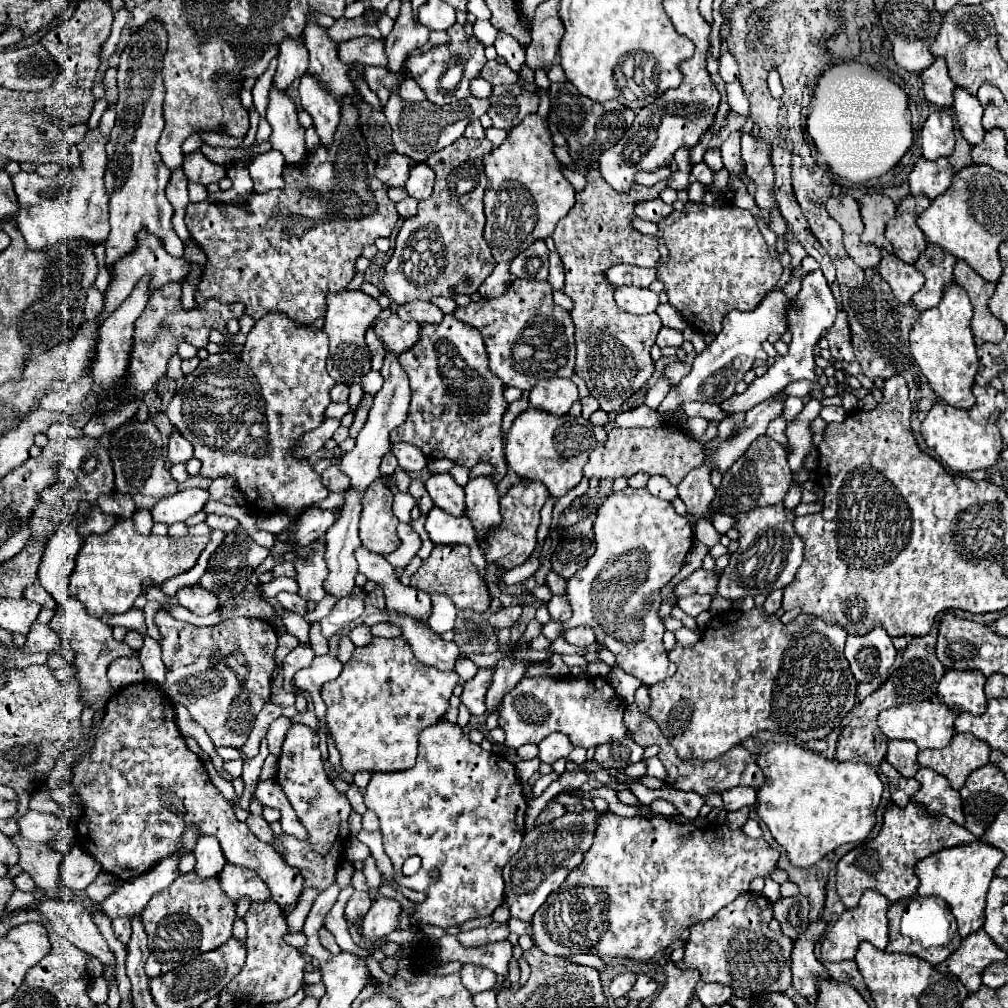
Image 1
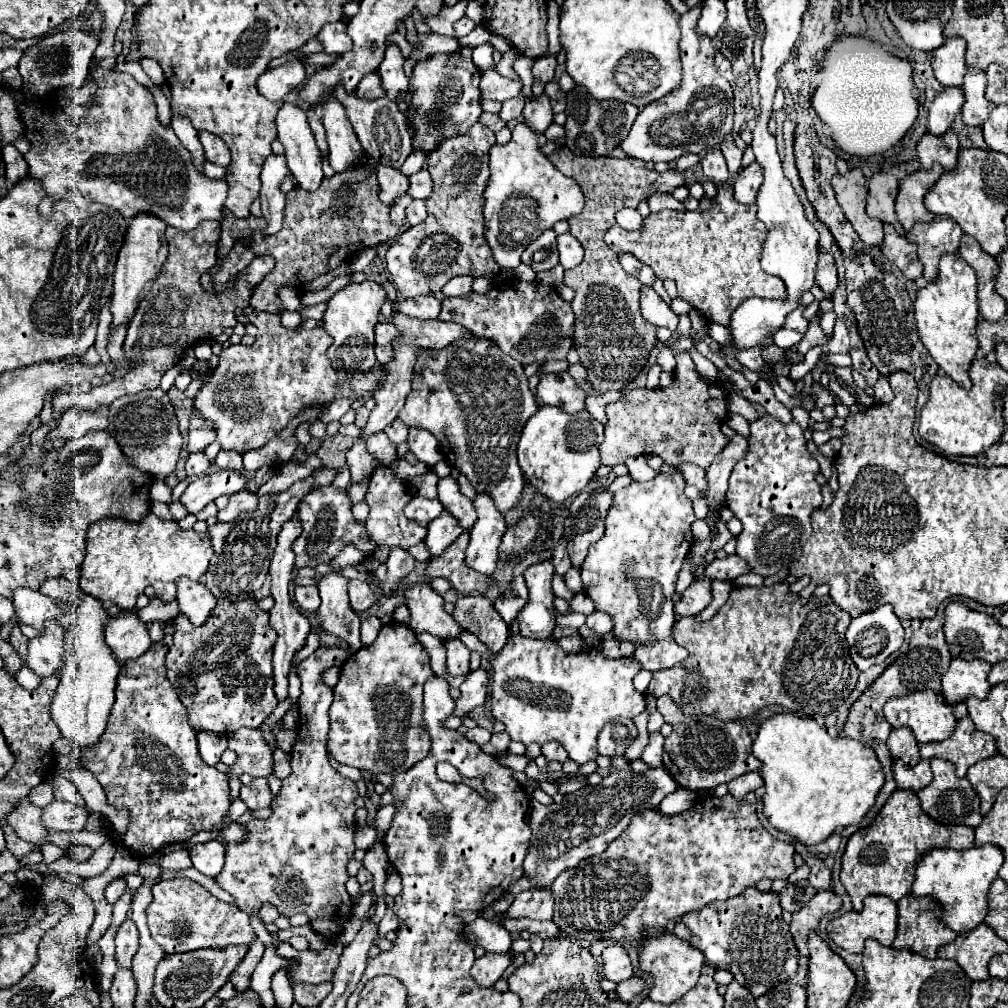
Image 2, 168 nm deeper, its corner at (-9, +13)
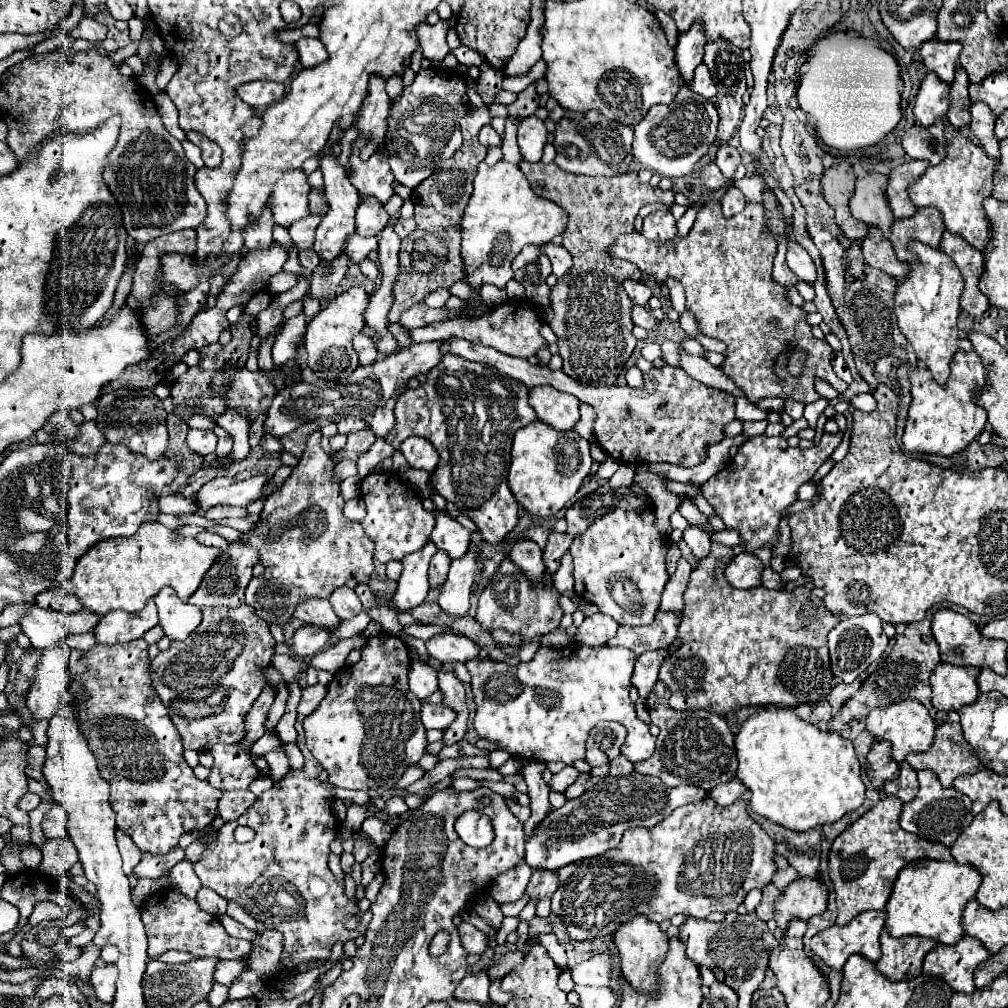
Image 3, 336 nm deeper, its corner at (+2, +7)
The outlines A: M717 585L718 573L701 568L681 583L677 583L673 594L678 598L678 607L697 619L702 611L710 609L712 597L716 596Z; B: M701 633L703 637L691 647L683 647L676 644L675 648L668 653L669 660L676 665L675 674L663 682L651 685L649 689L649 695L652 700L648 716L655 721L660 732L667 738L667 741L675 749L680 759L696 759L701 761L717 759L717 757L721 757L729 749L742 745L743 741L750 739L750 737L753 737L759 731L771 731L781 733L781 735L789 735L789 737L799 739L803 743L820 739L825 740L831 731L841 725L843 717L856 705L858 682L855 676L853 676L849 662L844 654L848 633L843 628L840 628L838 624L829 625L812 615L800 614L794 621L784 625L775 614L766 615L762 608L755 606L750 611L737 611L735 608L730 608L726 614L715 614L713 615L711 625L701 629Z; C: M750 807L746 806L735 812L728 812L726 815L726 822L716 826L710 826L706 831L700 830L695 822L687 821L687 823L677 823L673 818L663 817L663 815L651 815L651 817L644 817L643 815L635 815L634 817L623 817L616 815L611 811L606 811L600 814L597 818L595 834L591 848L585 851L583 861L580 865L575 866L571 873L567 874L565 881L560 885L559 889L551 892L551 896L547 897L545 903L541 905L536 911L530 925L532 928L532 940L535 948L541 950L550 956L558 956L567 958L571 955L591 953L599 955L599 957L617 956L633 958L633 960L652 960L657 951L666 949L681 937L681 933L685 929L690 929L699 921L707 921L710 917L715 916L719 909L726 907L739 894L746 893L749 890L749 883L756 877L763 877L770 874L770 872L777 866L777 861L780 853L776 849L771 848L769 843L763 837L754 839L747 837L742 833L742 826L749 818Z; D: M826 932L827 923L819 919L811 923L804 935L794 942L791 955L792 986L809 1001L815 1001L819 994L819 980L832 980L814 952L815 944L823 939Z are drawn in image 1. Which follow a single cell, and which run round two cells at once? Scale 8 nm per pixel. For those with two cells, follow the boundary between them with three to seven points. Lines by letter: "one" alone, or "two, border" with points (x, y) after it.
A: two, border (712, 596), (709, 593), (693, 593), (678, 598)
B: one
C: one
D: one

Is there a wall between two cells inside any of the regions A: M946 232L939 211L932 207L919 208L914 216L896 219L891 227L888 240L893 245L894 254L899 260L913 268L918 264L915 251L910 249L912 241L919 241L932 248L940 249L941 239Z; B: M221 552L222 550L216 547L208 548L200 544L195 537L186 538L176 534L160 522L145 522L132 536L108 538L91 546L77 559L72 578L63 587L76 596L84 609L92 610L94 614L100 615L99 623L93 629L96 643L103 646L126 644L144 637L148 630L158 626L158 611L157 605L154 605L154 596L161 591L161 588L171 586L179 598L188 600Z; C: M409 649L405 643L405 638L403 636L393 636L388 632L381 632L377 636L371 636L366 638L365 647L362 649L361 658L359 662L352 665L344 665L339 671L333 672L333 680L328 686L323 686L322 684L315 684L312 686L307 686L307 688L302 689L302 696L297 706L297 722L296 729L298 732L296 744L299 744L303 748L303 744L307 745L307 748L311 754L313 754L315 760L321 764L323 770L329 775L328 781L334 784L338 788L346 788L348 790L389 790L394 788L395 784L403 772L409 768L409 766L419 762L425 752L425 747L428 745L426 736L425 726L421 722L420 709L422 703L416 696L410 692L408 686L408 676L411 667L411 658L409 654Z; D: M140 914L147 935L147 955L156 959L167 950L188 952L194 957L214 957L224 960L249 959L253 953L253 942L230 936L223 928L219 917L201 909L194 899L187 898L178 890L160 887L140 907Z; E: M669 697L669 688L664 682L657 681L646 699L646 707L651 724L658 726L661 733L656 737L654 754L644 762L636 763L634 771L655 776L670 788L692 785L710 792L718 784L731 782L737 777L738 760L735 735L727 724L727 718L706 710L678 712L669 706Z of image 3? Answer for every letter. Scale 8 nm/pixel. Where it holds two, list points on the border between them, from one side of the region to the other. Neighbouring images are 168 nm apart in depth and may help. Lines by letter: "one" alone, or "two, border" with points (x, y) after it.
A: one
B: two, border (153, 599), (150, 598), (138, 611), (126, 612), (115, 609), (100, 617)
C: two, border (326, 686), (326, 694), (302, 722), (306, 743)
D: one
E: one

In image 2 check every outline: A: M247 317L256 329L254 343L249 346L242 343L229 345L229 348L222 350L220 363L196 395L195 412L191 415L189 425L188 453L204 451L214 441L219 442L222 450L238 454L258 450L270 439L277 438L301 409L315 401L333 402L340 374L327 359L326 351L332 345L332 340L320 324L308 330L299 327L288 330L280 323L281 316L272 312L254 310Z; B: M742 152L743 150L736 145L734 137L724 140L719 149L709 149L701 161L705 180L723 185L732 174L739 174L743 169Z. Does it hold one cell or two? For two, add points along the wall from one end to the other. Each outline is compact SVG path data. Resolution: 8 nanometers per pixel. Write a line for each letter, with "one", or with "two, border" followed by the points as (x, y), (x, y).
A: two, border (195, 412), (213, 423), (216, 440)
B: two, border (718, 149), (721, 151), (727, 169), (731, 174)

